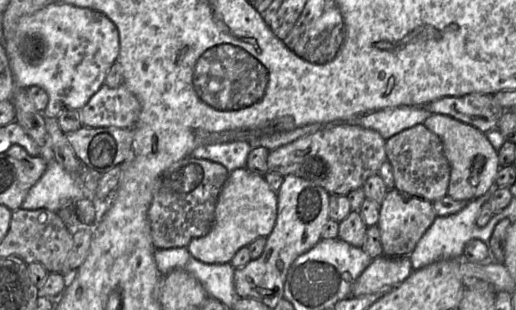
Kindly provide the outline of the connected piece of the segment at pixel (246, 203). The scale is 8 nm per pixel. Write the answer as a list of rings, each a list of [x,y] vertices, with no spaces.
[[[245,167],[235,169],[229,173],[219,194],[211,230],[205,236],[191,240],[186,248],[194,258],[201,262],[207,264],[231,263],[240,248],[249,246],[259,237],[268,237],[272,232],[277,218],[277,205],[277,192],[269,187],[264,177],[250,172]]]

